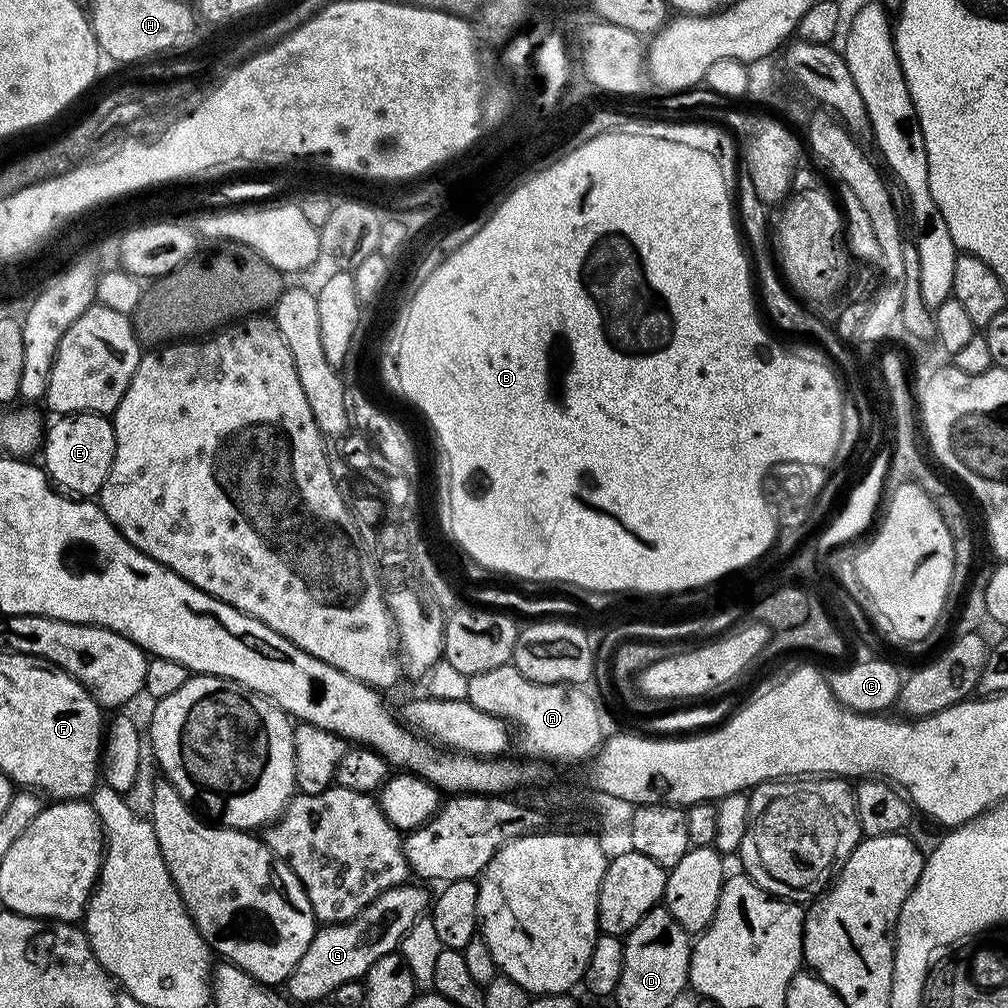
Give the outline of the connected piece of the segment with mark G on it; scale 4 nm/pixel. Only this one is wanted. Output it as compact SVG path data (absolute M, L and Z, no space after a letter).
M417 884L400 885L380 893L362 915L345 924L332 924L317 929L316 936L288 976L285 991L291 1001L314 1002L331 997L343 982L363 979L379 958L395 951L405 933L429 909L431 895Z

